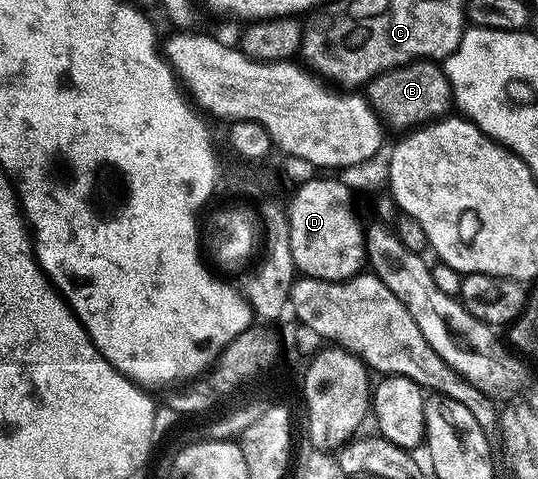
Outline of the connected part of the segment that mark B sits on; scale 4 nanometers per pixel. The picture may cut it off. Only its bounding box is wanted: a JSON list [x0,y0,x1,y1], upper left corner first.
[363,59,454,133]

